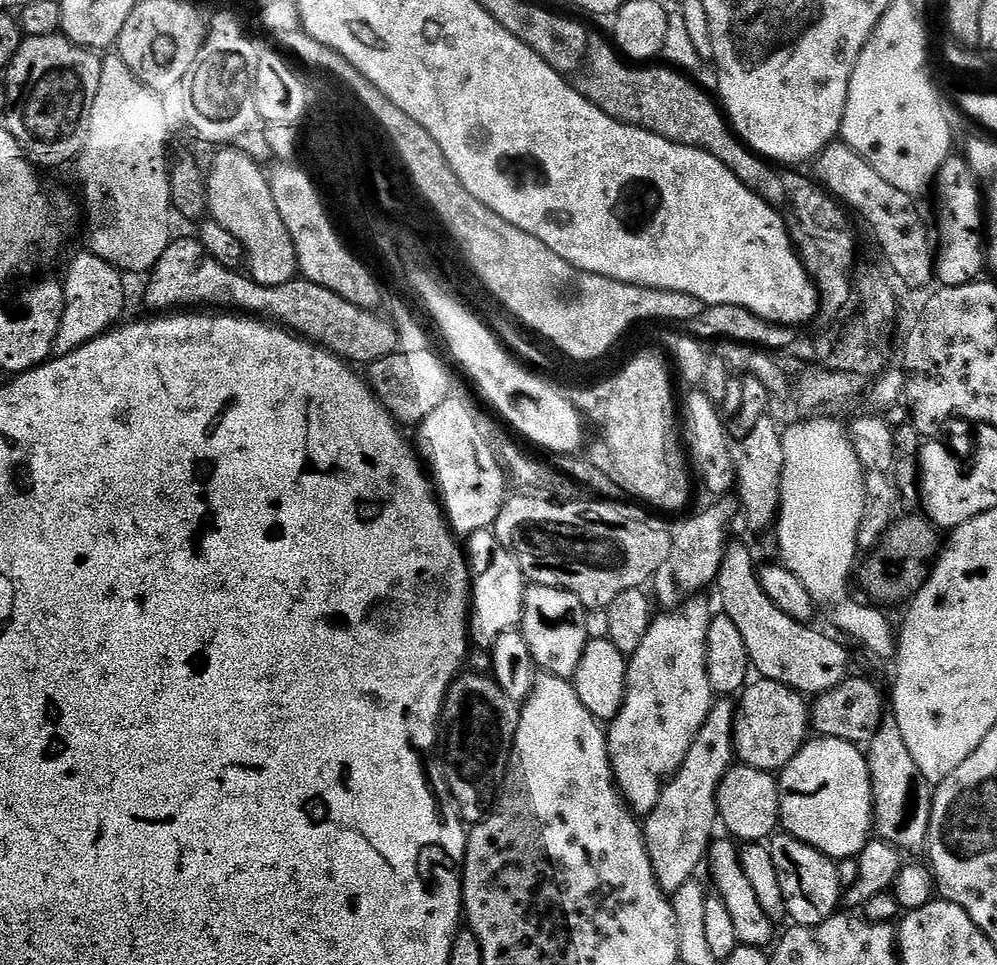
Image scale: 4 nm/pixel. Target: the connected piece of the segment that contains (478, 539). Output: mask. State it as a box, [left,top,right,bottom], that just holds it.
[466,528,524,650]

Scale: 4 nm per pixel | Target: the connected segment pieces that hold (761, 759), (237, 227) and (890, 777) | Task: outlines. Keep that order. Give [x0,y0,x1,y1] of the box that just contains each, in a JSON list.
[[732,678,810,774],[207,146,298,286],[866,718,934,850]]

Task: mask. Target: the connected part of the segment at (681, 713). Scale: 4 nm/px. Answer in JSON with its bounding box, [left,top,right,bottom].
[606,598,714,818]

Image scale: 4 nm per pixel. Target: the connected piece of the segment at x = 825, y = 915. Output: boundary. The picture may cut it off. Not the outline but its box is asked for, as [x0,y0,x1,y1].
[770,834,842,928]

